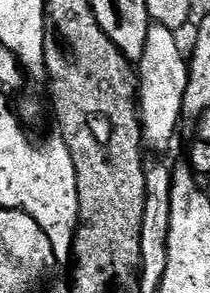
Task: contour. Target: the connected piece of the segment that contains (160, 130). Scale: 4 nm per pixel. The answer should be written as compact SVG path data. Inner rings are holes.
M153 23L147 33L147 45L143 45L143 57L139 61L139 120L141 137L146 148L165 151L177 135L177 126L183 120L185 94L189 84L187 55L177 44L178 32L163 29Z

